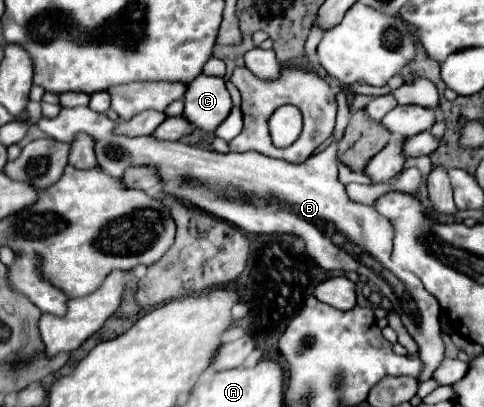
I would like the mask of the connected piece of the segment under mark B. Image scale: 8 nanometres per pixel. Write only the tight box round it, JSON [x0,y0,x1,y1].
[36,106,444,382]

